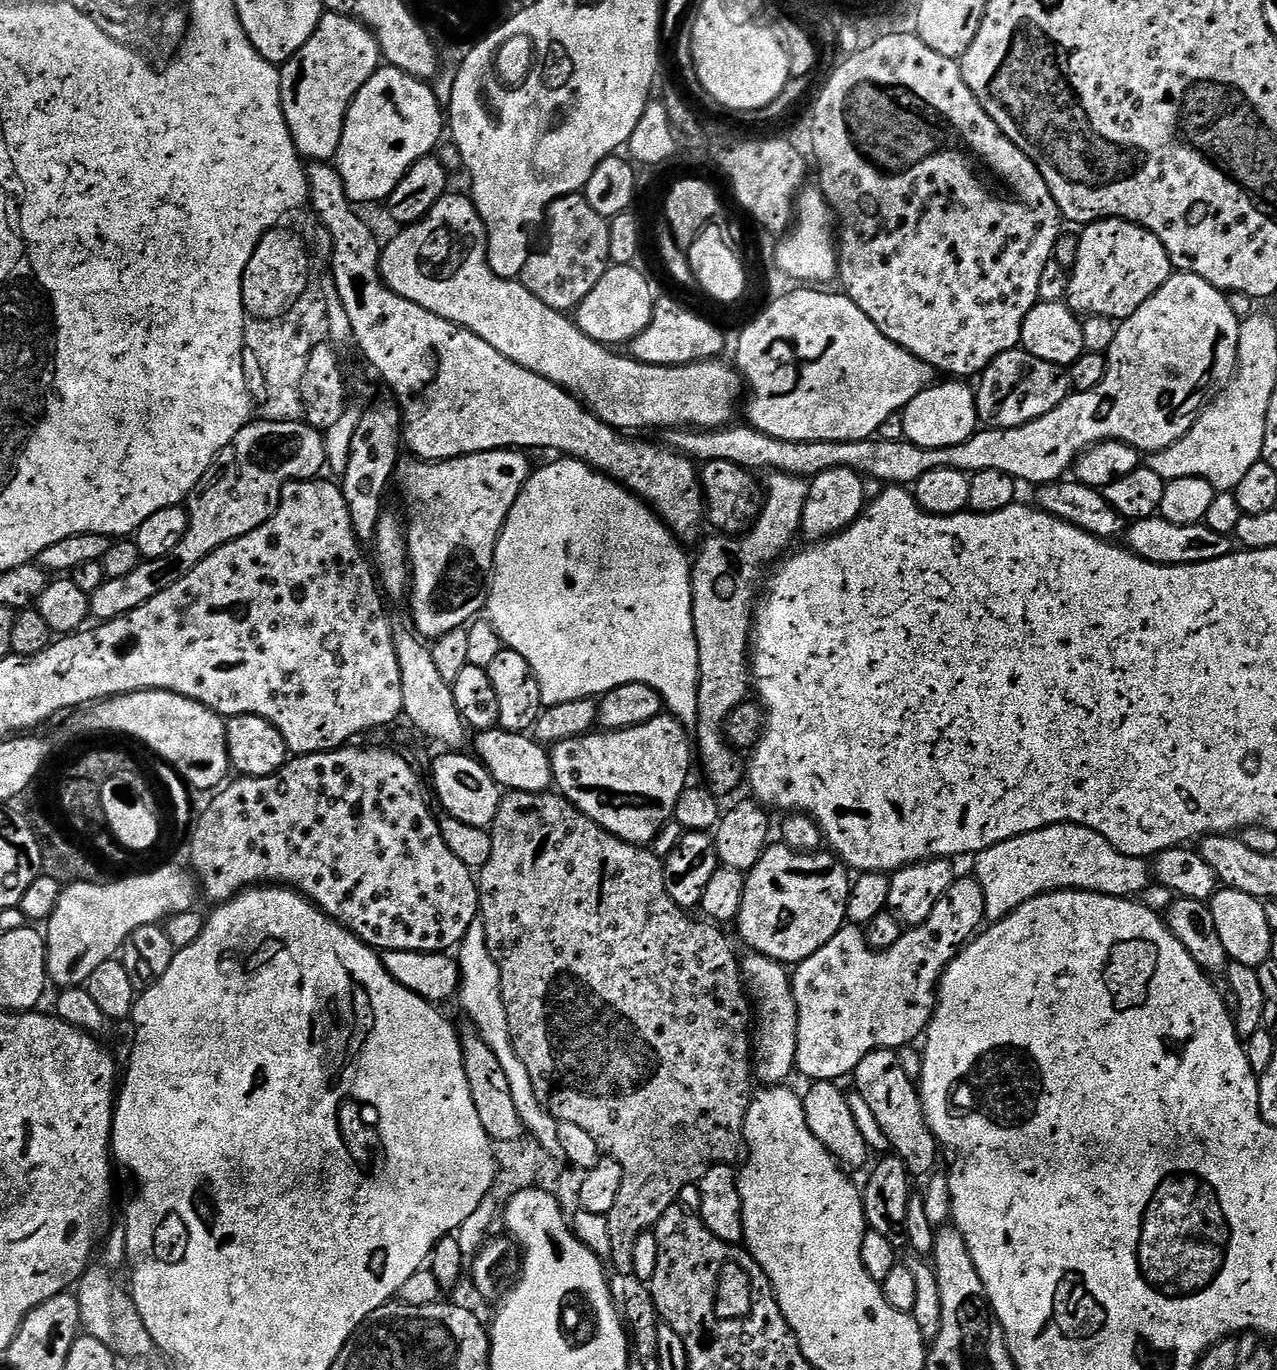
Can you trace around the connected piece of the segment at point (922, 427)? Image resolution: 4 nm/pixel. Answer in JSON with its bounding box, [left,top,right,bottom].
[902,382,978,448]

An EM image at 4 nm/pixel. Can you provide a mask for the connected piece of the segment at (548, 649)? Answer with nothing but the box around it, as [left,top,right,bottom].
[486,458,700,725]

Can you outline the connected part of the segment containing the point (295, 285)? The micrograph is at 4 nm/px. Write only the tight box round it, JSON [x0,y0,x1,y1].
[242,226,310,322]

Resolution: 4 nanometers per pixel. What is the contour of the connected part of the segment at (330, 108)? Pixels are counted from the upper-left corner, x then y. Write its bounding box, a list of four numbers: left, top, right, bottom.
[280,11,382,161]

